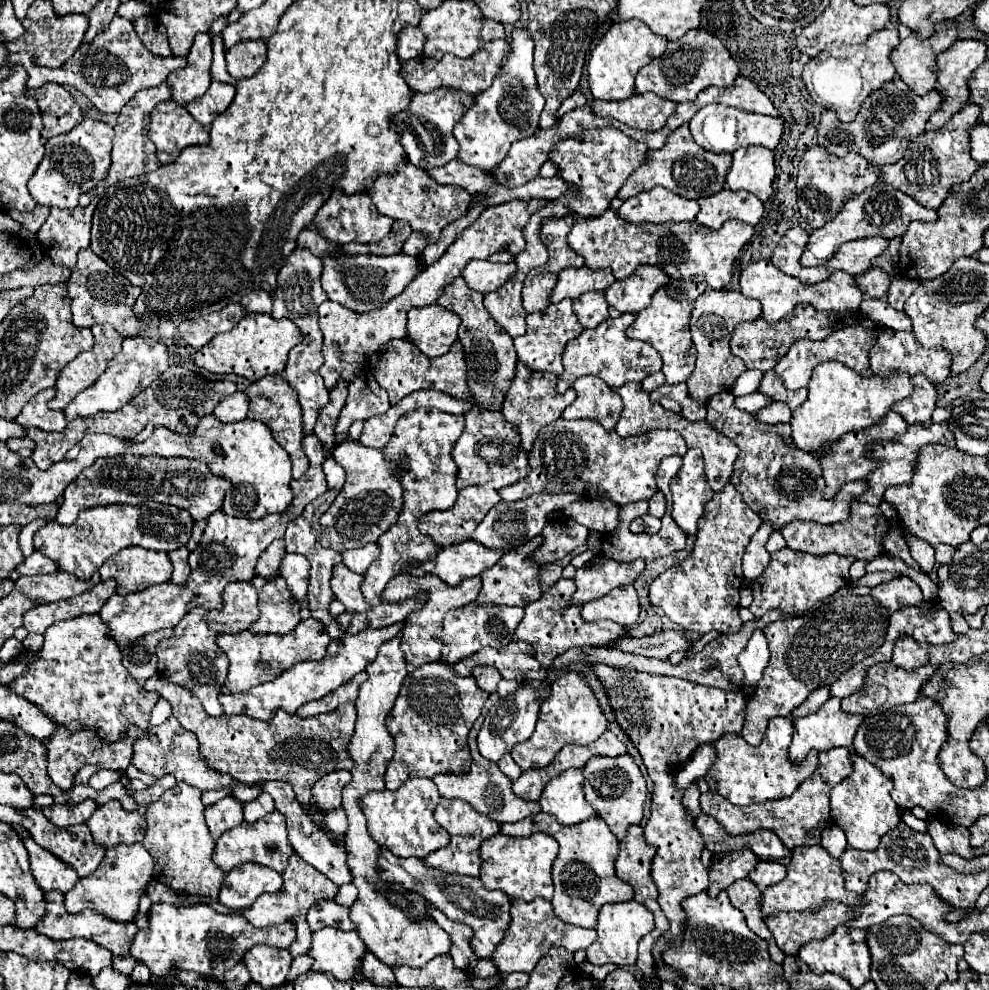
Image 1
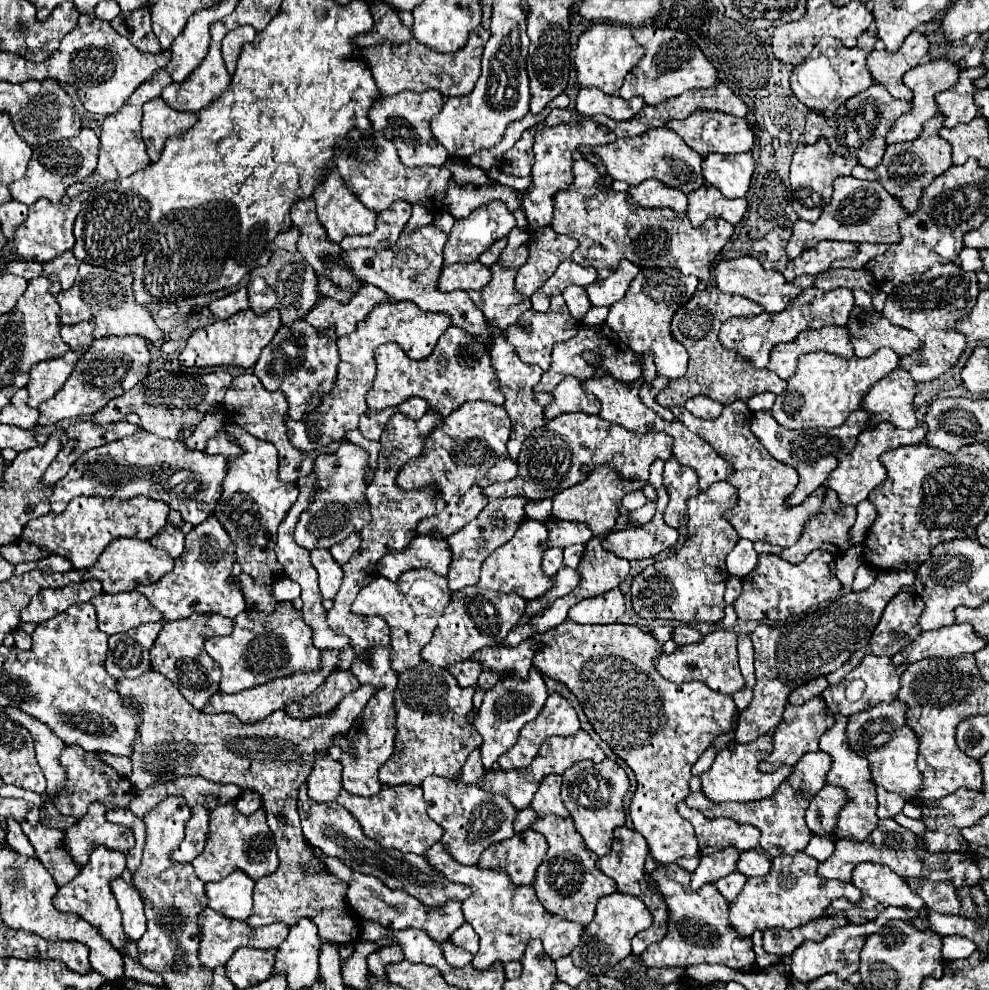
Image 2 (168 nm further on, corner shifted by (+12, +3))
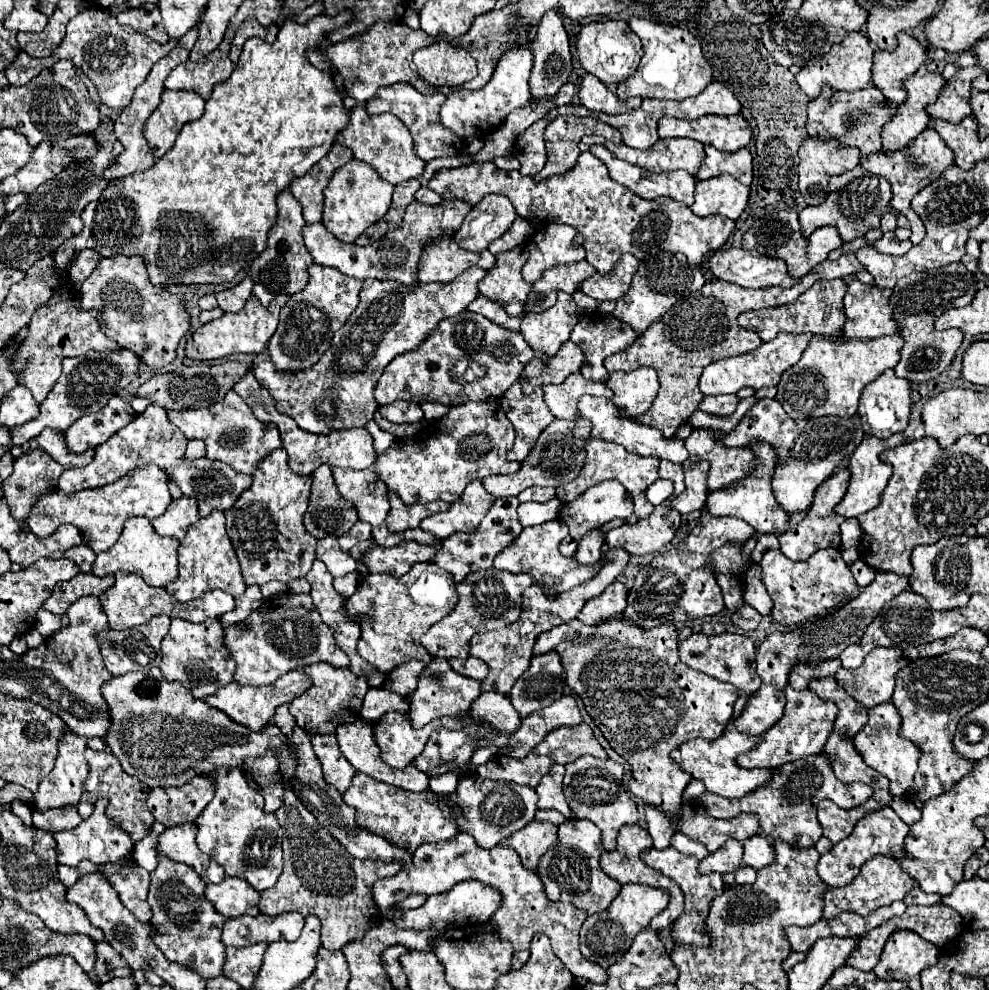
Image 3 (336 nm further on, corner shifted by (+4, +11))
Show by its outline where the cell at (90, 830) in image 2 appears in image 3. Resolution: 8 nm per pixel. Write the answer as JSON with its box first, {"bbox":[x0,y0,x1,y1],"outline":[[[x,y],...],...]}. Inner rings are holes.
{"bbox":[54,798,132,866],"outline":[[[102,798],[94,806],[92,816],[82,820],[76,828],[64,830],[64,832],[54,832],[54,838],[58,842],[58,846],[56,846],[58,864],[78,866],[82,860],[90,860],[94,864],[108,864],[108,862],[120,862],[126,856],[130,856],[130,852],[132,852],[130,834],[118,826],[112,826],[112,820],[106,816],[106,806],[108,806],[108,800]]]}

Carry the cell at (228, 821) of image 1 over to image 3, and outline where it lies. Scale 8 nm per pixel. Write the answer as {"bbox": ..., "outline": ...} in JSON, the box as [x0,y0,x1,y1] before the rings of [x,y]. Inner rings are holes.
{"bbox":[156,822,226,884],"outline":[[[194,822],[166,828],[158,836],[158,846],[156,846],[158,854],[164,854],[172,862],[188,864],[192,870],[200,874],[200,878],[206,884],[222,882],[226,876],[224,868],[220,868],[220,864],[216,864],[212,858],[208,858],[208,854],[200,852],[200,848],[196,846],[196,832],[198,830]]]}

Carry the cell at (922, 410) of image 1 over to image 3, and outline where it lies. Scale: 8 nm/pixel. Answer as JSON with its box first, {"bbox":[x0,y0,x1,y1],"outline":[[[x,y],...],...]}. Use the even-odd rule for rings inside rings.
{"bbox":[858,370,910,438],"outline":[[[894,370],[884,372],[878,376],[872,384],[868,384],[860,396],[860,406],[858,406],[860,422],[866,434],[878,436],[878,438],[888,438],[896,432],[904,432],[908,426],[910,418],[910,382],[904,378],[898,378]]]}

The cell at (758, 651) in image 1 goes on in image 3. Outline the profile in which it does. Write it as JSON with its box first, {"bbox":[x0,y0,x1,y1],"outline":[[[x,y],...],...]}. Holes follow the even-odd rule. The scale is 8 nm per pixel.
{"bbox":[760,548,858,626],"outline":[[[840,548],[818,550],[810,556],[810,560],[804,562],[792,562],[780,550],[766,550],[760,560],[760,566],[762,582],[774,602],[772,618],[784,626],[794,626],[824,612],[830,612],[838,606],[844,606],[858,588],[850,568],[842,560]]]}

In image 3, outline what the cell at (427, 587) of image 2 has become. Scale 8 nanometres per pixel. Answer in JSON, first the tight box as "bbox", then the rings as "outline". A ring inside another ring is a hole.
{"bbox":[346,564,458,674],"outline":[[[414,564],[402,578],[392,578],[390,574],[366,576],[362,584],[358,584],[358,590],[346,600],[348,616],[356,618],[362,626],[362,638],[358,642],[360,656],[384,674],[390,674],[410,660],[428,660],[430,656],[420,644],[420,636],[436,624],[436,620],[450,614],[456,600],[458,594],[452,574],[436,568],[436,564]],[[360,614],[364,614],[366,620],[360,620]]]}

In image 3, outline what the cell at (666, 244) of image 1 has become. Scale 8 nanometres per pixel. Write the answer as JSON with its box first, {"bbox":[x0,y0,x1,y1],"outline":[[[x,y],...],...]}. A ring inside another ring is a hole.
{"bbox":[428,152,734,274],"outline":[[[584,152],[578,164],[566,174],[550,176],[536,182],[532,176],[522,176],[518,170],[500,170],[494,162],[468,164],[452,170],[440,170],[428,182],[428,188],[438,192],[444,200],[466,200],[478,204],[488,194],[504,194],[516,208],[516,214],[540,222],[570,224],[584,236],[586,260],[600,272],[608,274],[618,262],[620,254],[630,252],[638,260],[646,260],[662,250],[680,252],[692,264],[702,264],[710,252],[722,248],[734,230],[734,222],[726,216],[694,216],[692,210],[672,198],[646,200],[614,182],[608,168],[594,154]]]}

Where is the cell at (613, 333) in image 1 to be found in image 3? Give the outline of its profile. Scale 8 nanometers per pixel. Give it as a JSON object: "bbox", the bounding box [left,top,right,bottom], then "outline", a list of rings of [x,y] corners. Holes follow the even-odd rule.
{"bbox":[540,340,584,384],"outline":[[[568,340],[560,348],[560,352],[546,362],[546,368],[540,374],[540,380],[550,382],[550,384],[562,384],[572,372],[580,370],[582,362],[584,362],[584,354],[580,352],[580,348],[574,342]]]}

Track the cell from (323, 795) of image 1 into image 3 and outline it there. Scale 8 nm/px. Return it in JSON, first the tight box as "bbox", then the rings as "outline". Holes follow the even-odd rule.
{"bbox":[312,734,356,792],"outline":[[[314,734],[312,736],[312,746],[314,746],[314,754],[322,764],[324,770],[324,780],[332,786],[336,786],[338,792],[346,792],[346,788],[350,786],[356,770],[352,768],[352,764],[348,764],[348,760],[344,760],[340,748],[338,748],[338,740],[336,734]]]}

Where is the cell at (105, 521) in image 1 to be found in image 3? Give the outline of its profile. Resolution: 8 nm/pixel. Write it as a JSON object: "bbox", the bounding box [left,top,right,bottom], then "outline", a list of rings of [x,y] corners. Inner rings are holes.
{"bbox":[26,464,172,552],"outline":[[[146,464],[144,468],[136,468],[136,472],[130,472],[128,476],[122,476],[120,480],[106,484],[102,488],[90,488],[76,494],[64,494],[60,490],[44,494],[36,500],[32,506],[32,512],[26,518],[28,528],[44,538],[50,536],[58,524],[74,524],[80,528],[80,532],[86,538],[86,544],[94,552],[108,550],[118,540],[122,526],[132,516],[144,516],[144,518],[158,518],[164,514],[168,504],[172,502],[172,496],[168,492],[168,478],[162,468],[156,468],[156,464]]]}

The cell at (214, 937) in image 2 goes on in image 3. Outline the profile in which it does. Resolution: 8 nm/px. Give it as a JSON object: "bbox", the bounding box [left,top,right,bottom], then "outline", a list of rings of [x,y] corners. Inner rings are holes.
{"bbox":[222,912,304,946],"outline":[[[298,912],[280,914],[276,918],[260,914],[260,916],[238,916],[232,920],[226,920],[222,942],[224,946],[250,946],[258,942],[294,942],[304,926],[304,916]]]}

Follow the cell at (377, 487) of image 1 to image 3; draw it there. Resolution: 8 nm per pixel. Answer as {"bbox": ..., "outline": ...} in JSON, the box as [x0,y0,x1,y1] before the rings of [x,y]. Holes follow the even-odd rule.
{"bbox":[304,464,358,538],"outline":[[[322,464],[312,474],[310,506],[304,514],[304,526],[314,538],[324,538],[328,534],[342,536],[358,520],[356,510],[350,508],[344,498],[340,498],[328,464]]]}

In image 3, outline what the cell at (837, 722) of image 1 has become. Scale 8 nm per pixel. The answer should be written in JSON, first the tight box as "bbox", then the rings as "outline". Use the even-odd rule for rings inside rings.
{"bbox":[736,684,838,768],"outline":[[[790,684],[786,686],[786,706],[784,706],[784,716],[760,736],[760,742],[740,754],[736,758],[736,764],[740,768],[778,768],[786,762],[794,762],[798,758],[806,758],[810,754],[820,754],[832,728],[834,720],[838,716],[838,706],[830,700],[820,700],[812,690],[794,690]]]}

